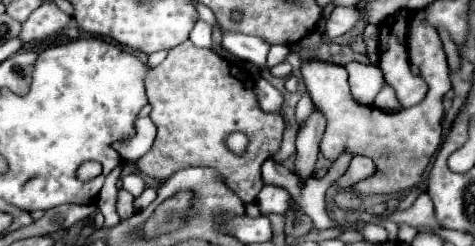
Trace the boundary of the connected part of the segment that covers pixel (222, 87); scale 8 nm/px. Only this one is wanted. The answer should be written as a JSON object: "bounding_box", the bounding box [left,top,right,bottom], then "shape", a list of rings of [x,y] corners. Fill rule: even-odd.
{"bounding_box":[138,41,284,203],"shape":[[[190,41],[174,47],[168,53],[168,57],[158,67],[152,67],[152,71],[146,77],[146,95],[152,105],[150,119],[158,127],[158,135],[156,135],[152,149],[144,157],[138,159],[140,171],[160,181],[166,181],[170,175],[186,167],[212,167],[218,171],[218,175],[222,177],[228,189],[232,189],[242,201],[254,203],[256,195],[260,193],[264,185],[262,171],[260,171],[262,161],[266,161],[280,149],[284,119],[280,113],[266,113],[260,109],[252,81],[254,77],[246,69],[237,68],[228,59],[220,57],[212,50],[194,47]],[[236,131],[248,137],[248,147],[242,155],[232,153],[226,145],[228,135]]]}

